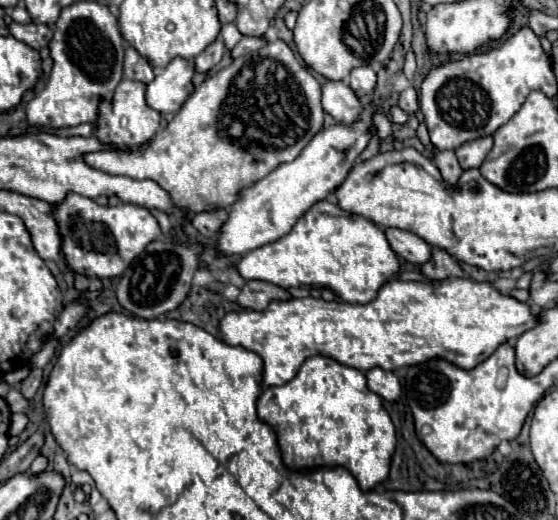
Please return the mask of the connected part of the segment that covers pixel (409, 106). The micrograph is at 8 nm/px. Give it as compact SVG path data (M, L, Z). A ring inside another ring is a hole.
M407 88L399 94L399 108L405 110L407 114L415 114L419 110L419 104L417 104L417 94L413 88Z

